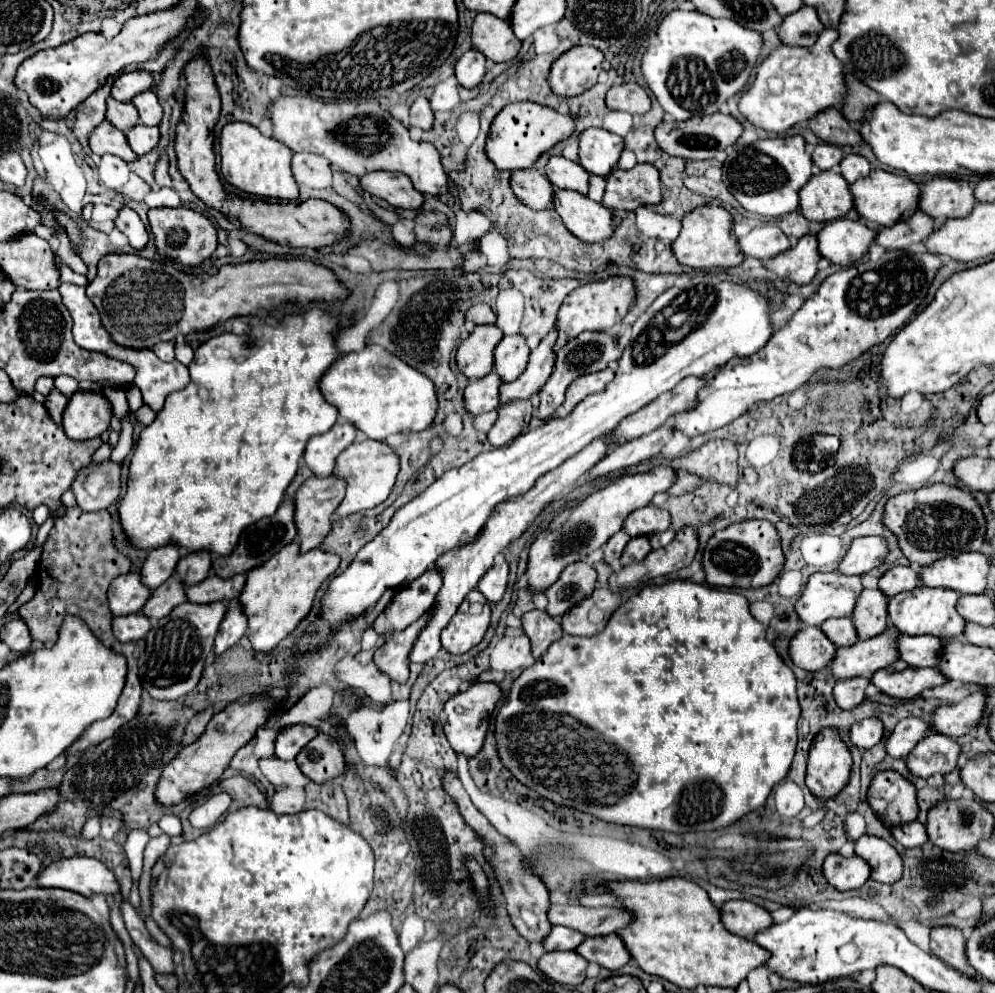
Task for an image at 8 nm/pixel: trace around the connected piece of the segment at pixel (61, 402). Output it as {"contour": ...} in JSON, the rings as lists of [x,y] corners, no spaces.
{"contour":[[[53,389],[45,399],[45,409],[57,425],[61,425],[61,413],[63,413],[65,405],[67,405],[67,397],[59,389]]]}

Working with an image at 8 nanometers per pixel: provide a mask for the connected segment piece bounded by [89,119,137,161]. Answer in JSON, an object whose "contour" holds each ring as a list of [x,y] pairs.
{"contour":[[[101,121],[93,133],[89,135],[89,147],[93,153],[97,155],[117,155],[123,161],[133,161],[137,155],[131,151],[131,147],[127,145],[127,137],[125,133],[121,133],[119,129],[113,129],[113,125],[109,125],[109,121]]]}

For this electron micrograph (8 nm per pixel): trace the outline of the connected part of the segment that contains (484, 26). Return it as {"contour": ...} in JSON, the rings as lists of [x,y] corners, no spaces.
{"contour":[[[477,13],[471,27],[471,41],[477,51],[481,51],[491,61],[509,61],[517,55],[521,41],[513,37],[511,25],[505,19],[493,17],[489,13]]]}

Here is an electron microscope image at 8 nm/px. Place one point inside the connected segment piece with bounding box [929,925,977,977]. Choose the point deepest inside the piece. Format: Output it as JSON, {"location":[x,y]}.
{"location":[948,943]}

